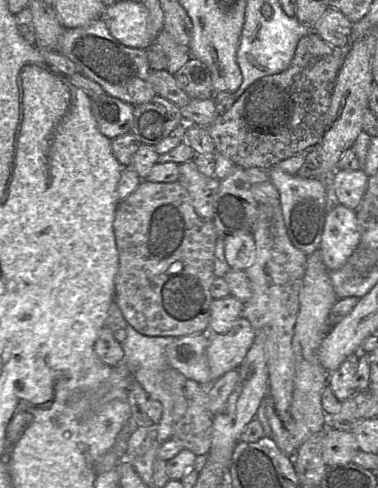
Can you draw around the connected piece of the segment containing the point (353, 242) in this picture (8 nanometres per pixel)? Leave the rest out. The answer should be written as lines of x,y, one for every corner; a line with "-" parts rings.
341,204
327,211
318,251
329,271
342,268
360,242
355,211

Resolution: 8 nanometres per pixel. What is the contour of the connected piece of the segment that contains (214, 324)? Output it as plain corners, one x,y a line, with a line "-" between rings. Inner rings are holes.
233,296
213,299
210,305
208,333
222,335
231,330
235,321
242,317
243,302

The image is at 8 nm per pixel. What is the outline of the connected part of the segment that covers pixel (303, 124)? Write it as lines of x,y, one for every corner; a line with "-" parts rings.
310,32
298,42
291,64
285,71
254,82
229,111
209,127
215,149
243,169
254,167
269,170
286,158
318,146
326,130
331,96
344,59
341,48
326,43
316,33

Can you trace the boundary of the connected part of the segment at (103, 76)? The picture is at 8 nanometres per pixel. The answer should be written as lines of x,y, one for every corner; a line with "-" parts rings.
100,19
89,26
64,29
59,52
79,68
80,74
99,84
110,96
133,106
150,102
157,94
148,82
151,68
145,50
130,48
109,32

